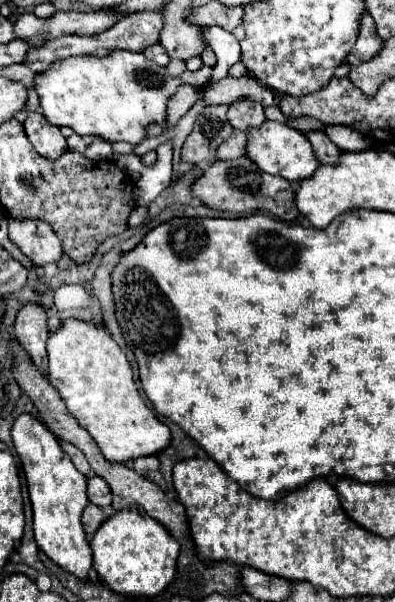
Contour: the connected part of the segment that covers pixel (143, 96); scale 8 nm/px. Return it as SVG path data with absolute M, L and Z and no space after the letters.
M115 49L105 57L97 55L75 55L75 57L65 57L55 61L53 65L47 67L47 71L37 73L35 77L35 93L39 95L39 103L43 109L45 119L51 125L57 127L73 127L77 135L101 135L109 141L127 141L127 143L141 143L145 139L145 125L159 121L165 121L165 103L167 99L177 91L179 85L189 83L193 87L203 87L213 69L203 65L197 71L185 71L179 79L169 77L165 67L159 67L157 63L149 61L143 53L131 53L123 49Z

